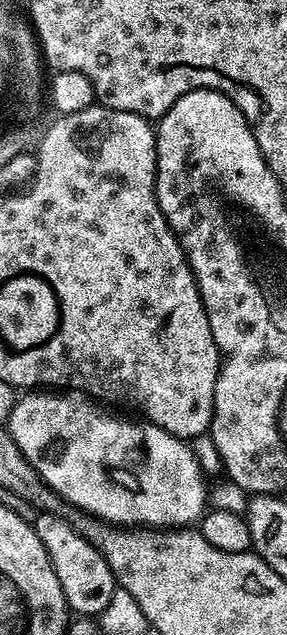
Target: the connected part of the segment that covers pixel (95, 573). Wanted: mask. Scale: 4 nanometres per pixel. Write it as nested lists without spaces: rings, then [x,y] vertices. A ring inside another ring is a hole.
[[[41,512],[34,521],[38,534],[38,542],[46,546],[46,554],[54,566],[54,574],[58,574],[58,582],[62,586],[62,594],[66,598],[69,609],[80,618],[96,618],[96,615],[107,613],[118,592],[116,579],[112,577],[110,566],[78,530],[64,516],[54,516],[49,512]]]

